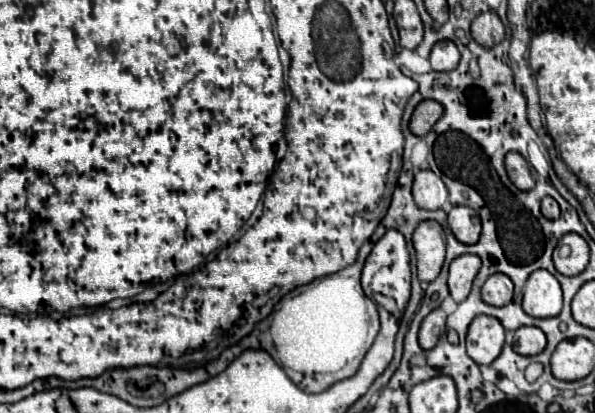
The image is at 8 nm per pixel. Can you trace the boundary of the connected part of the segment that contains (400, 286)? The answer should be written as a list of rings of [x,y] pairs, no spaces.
[[[387,230],[373,246],[369,260],[363,266],[363,276],[361,276],[363,290],[370,299],[374,301],[373,294],[383,294],[387,298],[393,298],[397,302],[397,310],[403,312],[407,306],[407,300],[411,295],[411,268],[409,262],[409,252],[407,244],[401,232],[397,230]]]

